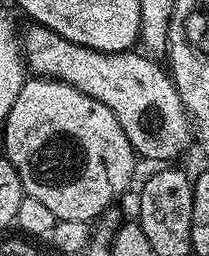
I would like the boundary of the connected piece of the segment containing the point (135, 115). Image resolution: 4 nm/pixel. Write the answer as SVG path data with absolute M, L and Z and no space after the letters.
M28 25L28 28L23 28L22 50L27 70L33 76L57 79L66 85L74 85L74 89L94 97L94 101L102 101L102 105L106 105L110 109L110 113L114 113L114 117L118 117L118 125L122 125L130 145L136 150L136 154L141 160L176 159L188 146L193 146L192 120L189 119L188 111L182 105L182 97L174 85L171 74L163 66L160 68L156 64L159 62L155 58L136 49L118 53L90 49L86 45L66 41L66 37L39 25Z

